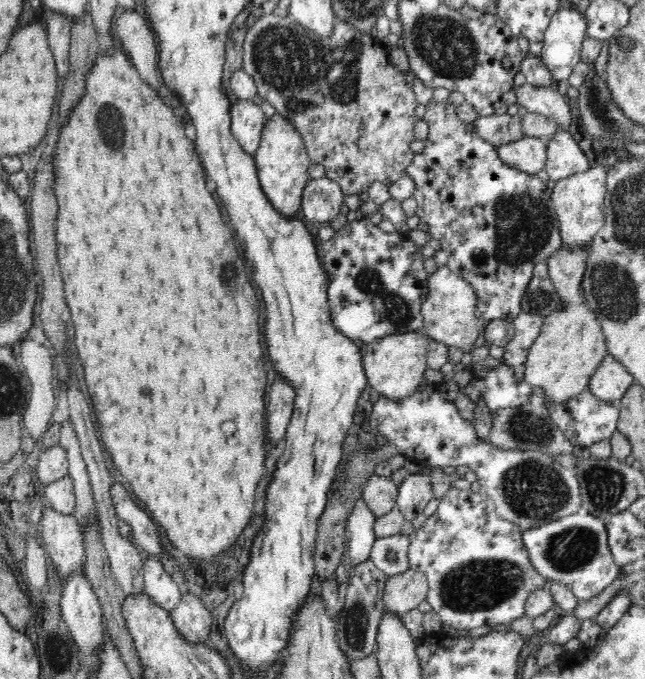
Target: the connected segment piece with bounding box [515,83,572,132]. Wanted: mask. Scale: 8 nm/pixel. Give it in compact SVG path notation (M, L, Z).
M528 83L515 87L517 104L528 112L543 114L559 123L562 132L569 132L572 116L565 95L550 87L534 86Z

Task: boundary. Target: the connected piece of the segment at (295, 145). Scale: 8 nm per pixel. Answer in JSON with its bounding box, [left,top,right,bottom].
[254,113,311,217]

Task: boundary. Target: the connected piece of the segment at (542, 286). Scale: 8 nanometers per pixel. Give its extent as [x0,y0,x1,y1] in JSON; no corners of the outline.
[521,262,558,317]

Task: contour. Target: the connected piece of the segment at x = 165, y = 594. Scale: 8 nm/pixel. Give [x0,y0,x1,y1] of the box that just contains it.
[144,555,184,613]

